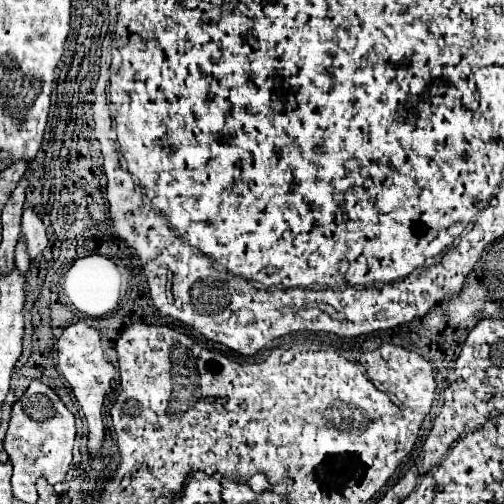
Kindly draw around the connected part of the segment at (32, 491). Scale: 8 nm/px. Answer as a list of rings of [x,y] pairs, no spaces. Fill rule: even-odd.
[[[30,386],[24,396],[12,404],[12,416],[8,422],[8,432],[4,438],[4,450],[14,464],[12,492],[22,502],[38,500],[36,480],[46,478],[48,484],[58,484],[64,480],[70,462],[72,446],[76,438],[76,418],[64,406],[62,400],[46,400],[46,396],[30,394]]]

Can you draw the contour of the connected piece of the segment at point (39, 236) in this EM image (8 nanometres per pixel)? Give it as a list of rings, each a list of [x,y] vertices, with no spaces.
[[[24,208],[20,232],[26,240],[26,252],[30,254],[30,258],[36,258],[46,248],[48,236],[46,236],[42,220],[38,218],[38,214],[32,208]]]

